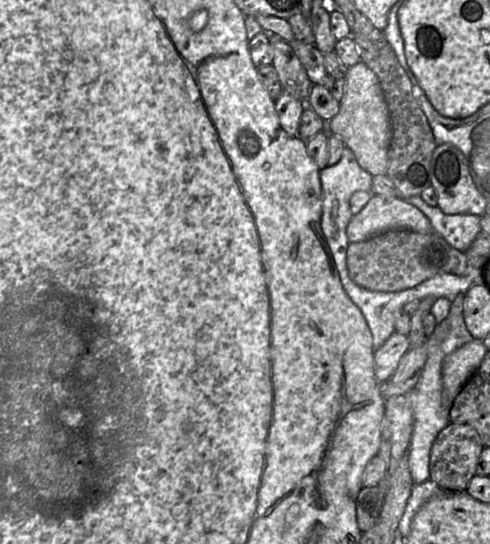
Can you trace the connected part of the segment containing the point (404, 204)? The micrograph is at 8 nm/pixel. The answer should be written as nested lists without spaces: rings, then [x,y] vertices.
[[[372,194],[364,208],[352,216],[347,226],[347,238],[349,243],[359,242],[396,229],[436,233],[430,220],[406,199]]]

